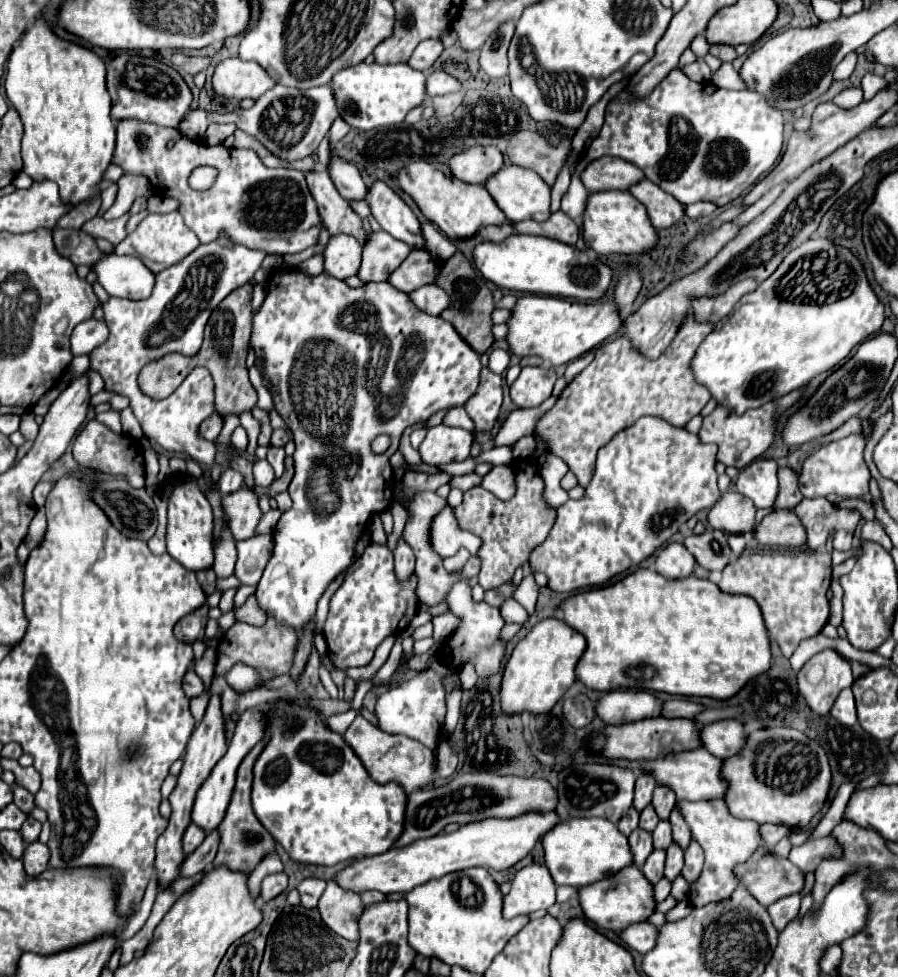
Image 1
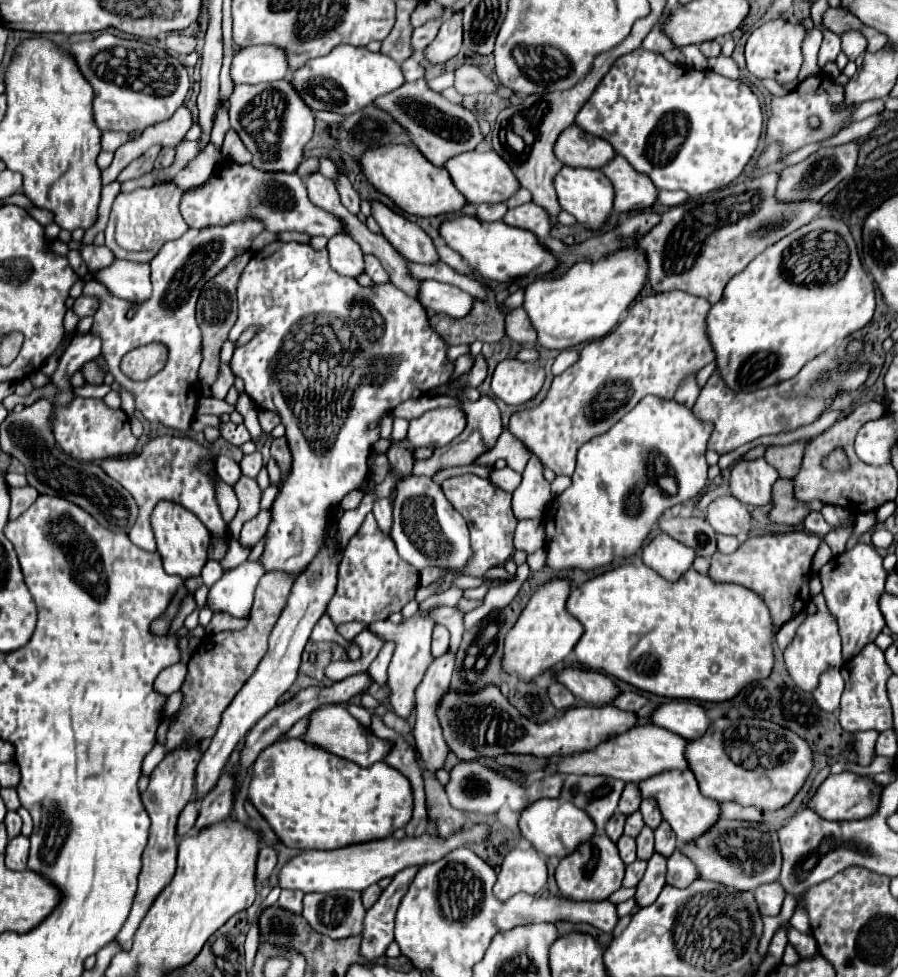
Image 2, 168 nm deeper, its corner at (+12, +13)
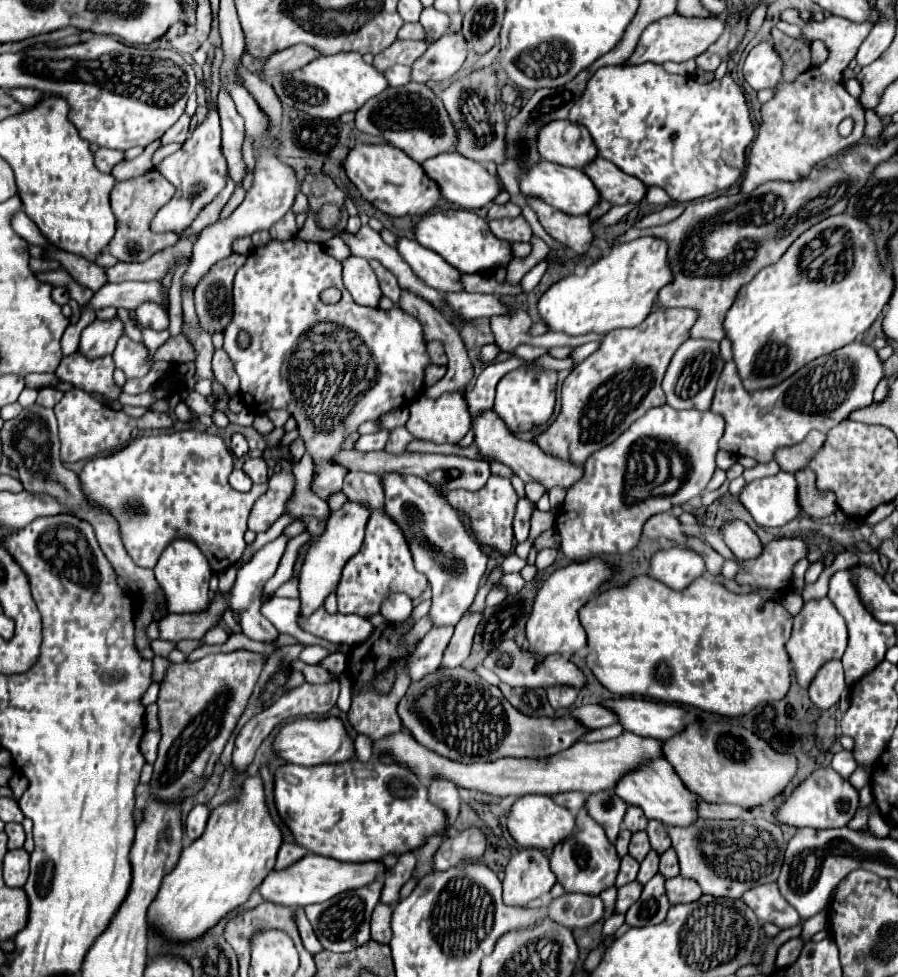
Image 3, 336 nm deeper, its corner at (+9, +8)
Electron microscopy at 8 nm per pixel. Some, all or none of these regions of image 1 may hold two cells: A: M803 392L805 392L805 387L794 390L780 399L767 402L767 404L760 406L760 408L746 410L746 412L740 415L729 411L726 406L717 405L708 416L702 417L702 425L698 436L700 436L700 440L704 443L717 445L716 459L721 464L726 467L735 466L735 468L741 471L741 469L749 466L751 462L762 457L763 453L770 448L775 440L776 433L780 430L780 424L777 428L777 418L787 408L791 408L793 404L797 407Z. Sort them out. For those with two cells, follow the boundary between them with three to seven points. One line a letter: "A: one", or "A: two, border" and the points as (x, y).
A: one

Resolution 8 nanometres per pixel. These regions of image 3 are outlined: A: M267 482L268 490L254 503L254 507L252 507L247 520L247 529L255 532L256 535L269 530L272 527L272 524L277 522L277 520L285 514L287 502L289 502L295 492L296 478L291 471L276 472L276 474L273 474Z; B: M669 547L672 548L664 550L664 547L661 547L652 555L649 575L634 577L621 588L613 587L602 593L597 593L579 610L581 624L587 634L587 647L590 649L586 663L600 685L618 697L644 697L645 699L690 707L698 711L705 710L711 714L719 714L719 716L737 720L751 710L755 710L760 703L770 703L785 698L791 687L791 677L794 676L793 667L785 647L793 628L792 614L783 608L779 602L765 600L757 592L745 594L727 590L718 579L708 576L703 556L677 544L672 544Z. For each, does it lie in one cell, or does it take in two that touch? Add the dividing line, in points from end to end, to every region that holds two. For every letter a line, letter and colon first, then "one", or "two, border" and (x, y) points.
A: one
B: two, border (649, 575), (676, 590), (687, 586), (697, 577), (707, 575)

